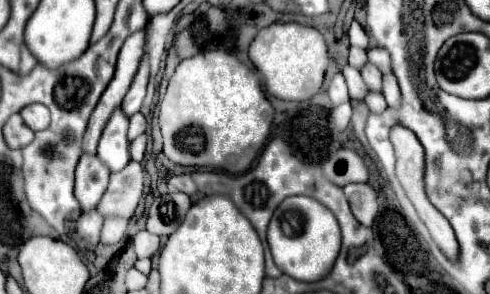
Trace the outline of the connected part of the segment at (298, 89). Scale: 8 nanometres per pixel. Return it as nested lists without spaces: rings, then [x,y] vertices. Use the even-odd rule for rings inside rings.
[[[295,22],[289,24],[271,24],[267,28],[261,28],[255,36],[249,58],[255,64],[255,68],[261,72],[265,80],[265,90],[271,96],[277,96],[281,100],[309,100],[321,90],[325,70],[329,64],[329,52],[327,44],[319,30],[301,26]]]

